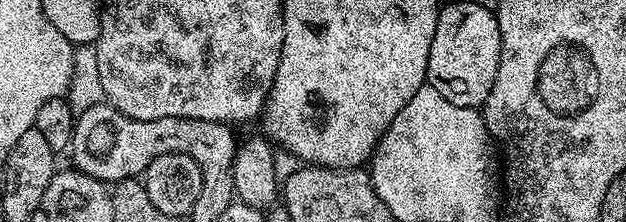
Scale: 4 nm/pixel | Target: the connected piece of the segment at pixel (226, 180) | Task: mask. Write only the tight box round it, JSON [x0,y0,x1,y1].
[71,104,238,196]

